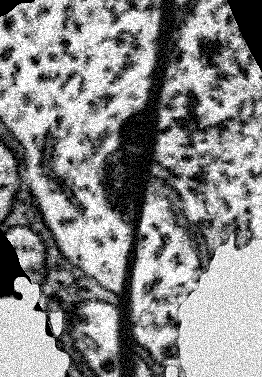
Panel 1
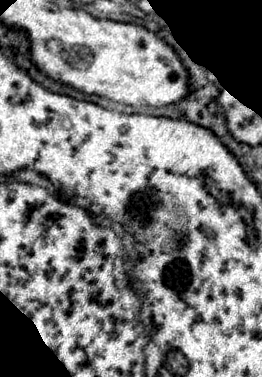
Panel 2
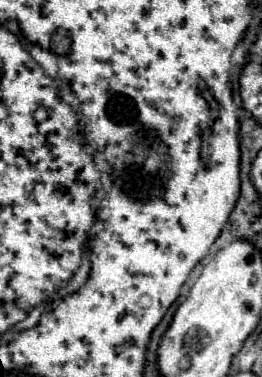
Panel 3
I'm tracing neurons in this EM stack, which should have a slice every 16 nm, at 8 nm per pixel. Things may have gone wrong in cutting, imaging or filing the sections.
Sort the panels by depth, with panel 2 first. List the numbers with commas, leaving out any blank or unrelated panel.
2, 3, 1

